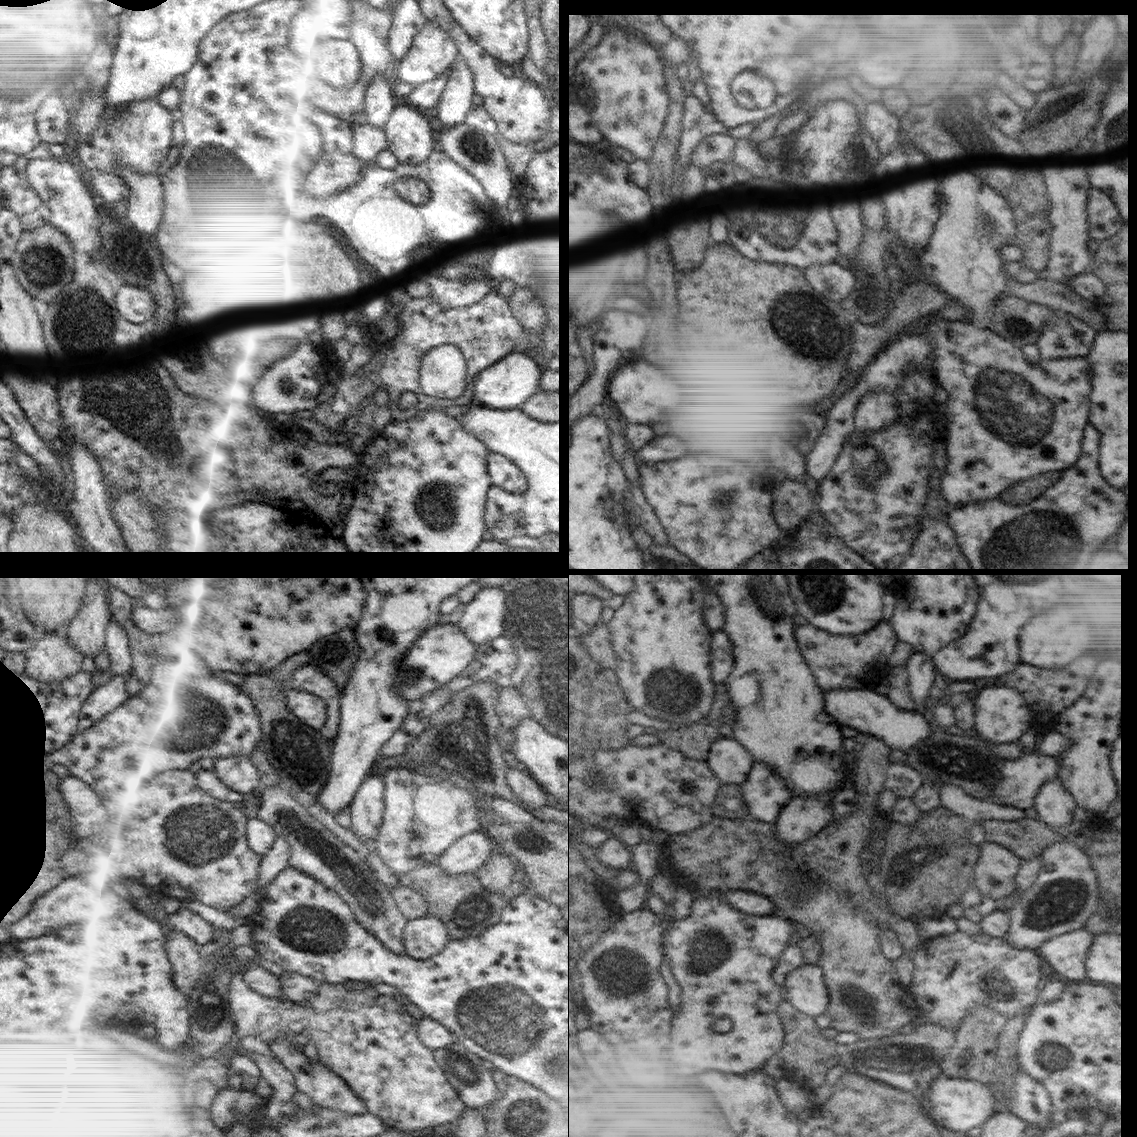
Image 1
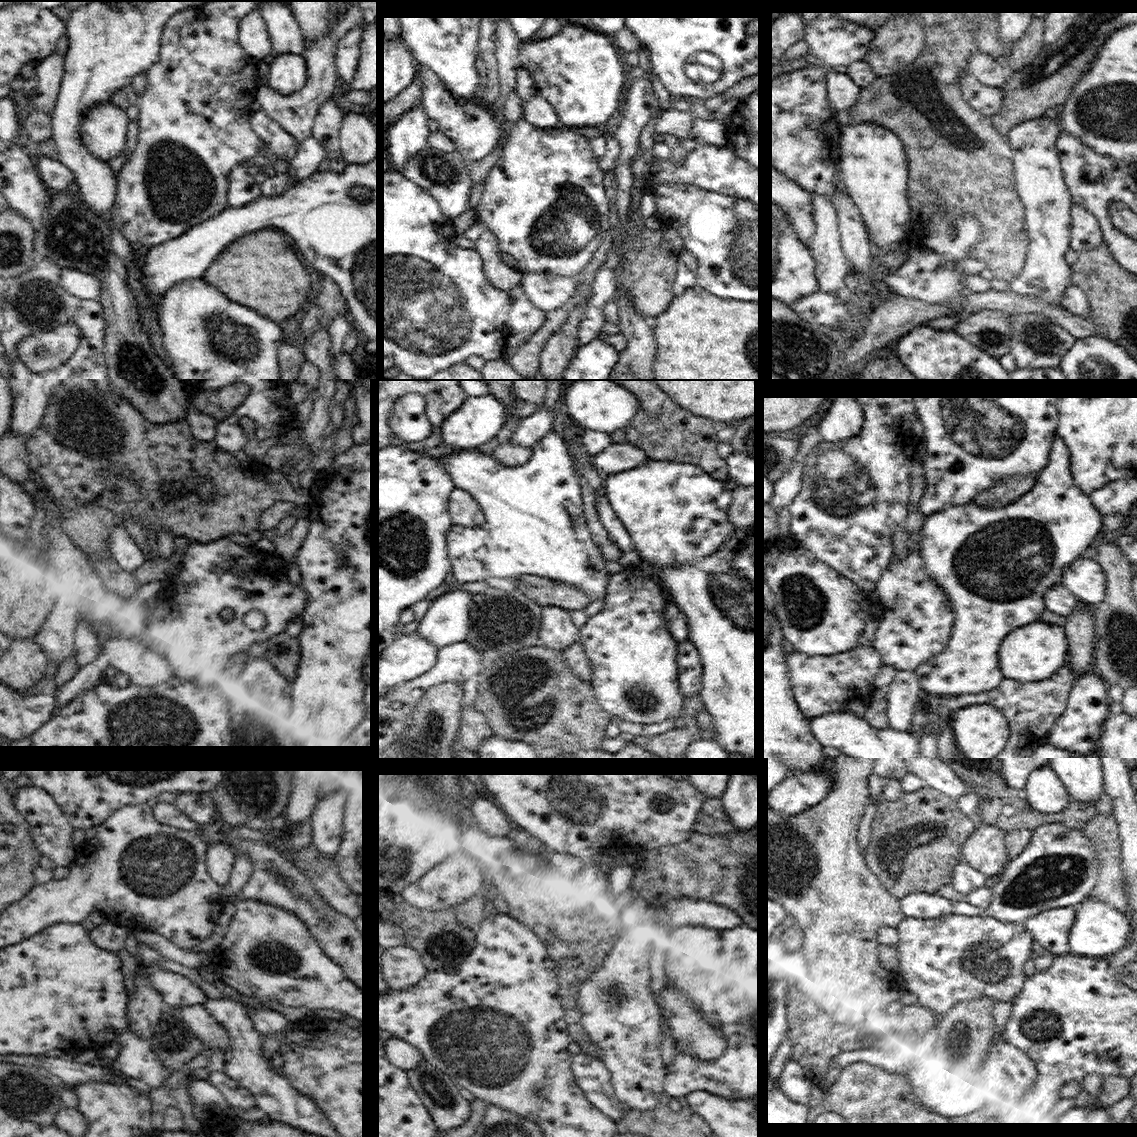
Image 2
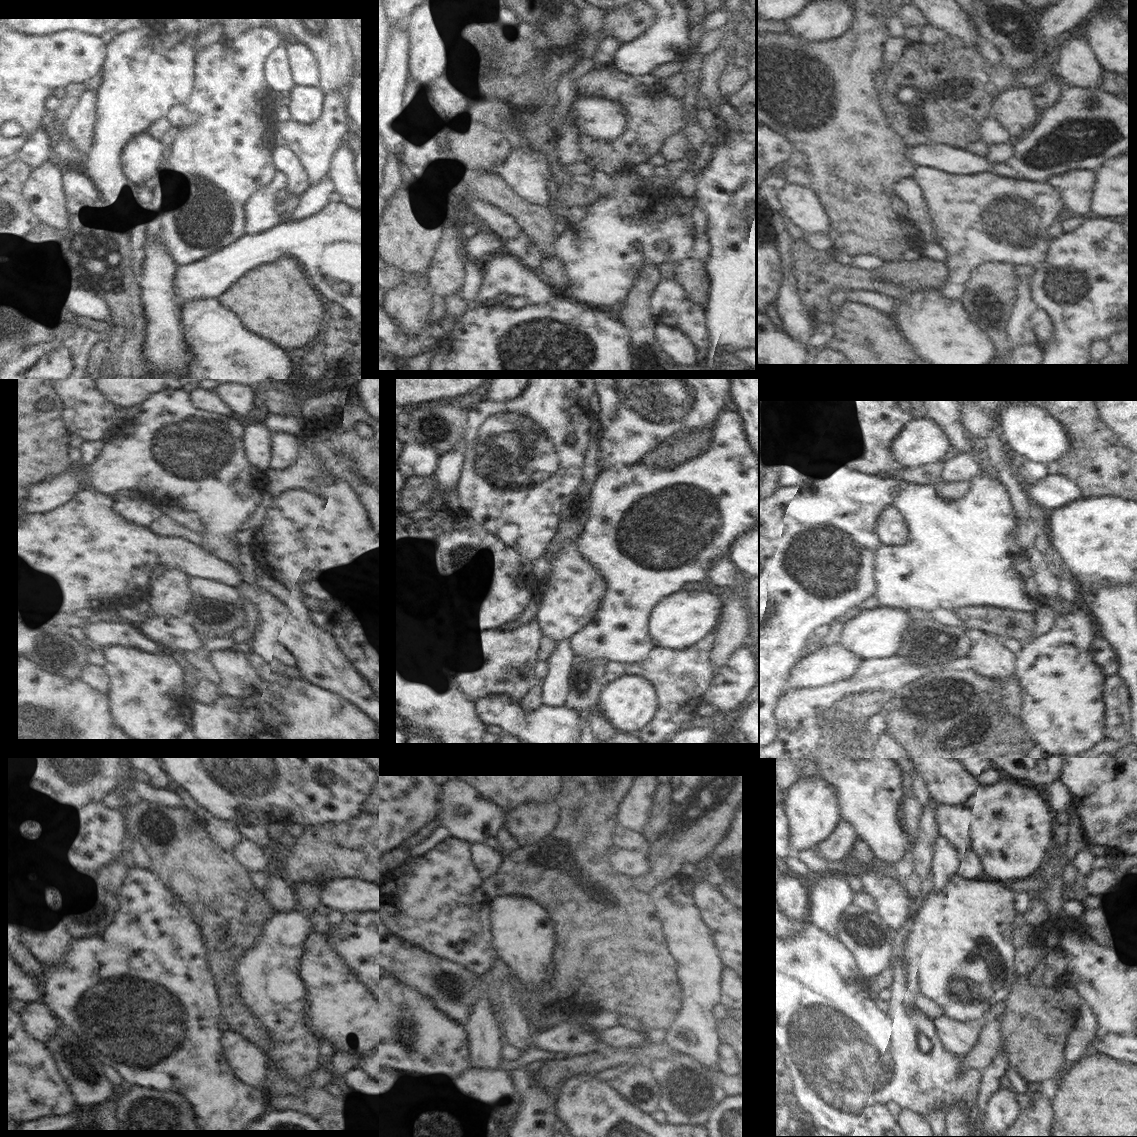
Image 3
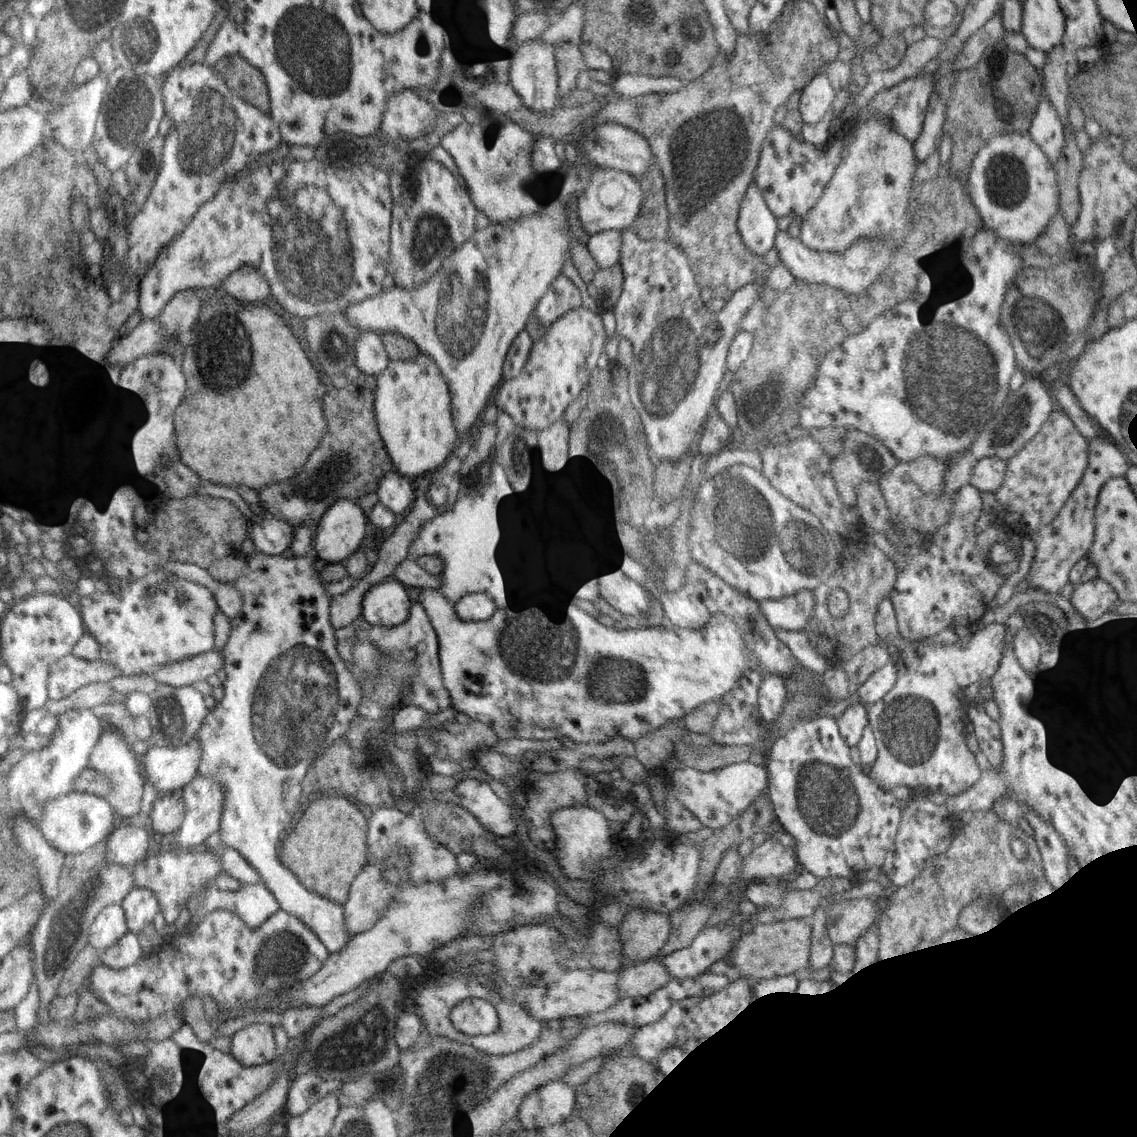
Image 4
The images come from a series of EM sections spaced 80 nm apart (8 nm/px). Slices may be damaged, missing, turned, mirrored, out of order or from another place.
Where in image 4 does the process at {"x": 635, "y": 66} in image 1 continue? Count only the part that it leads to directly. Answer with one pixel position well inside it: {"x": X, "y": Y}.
{"x": 37, "y": 630}

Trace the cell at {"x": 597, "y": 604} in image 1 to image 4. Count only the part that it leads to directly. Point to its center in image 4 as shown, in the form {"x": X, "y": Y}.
{"x": 553, "y": 444}

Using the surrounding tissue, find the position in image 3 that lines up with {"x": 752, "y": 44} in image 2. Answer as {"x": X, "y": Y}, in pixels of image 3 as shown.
{"x": 406, "y": 812}

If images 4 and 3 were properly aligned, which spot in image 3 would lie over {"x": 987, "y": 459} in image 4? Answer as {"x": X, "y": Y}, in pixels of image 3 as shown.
{"x": 49, "y": 1023}

